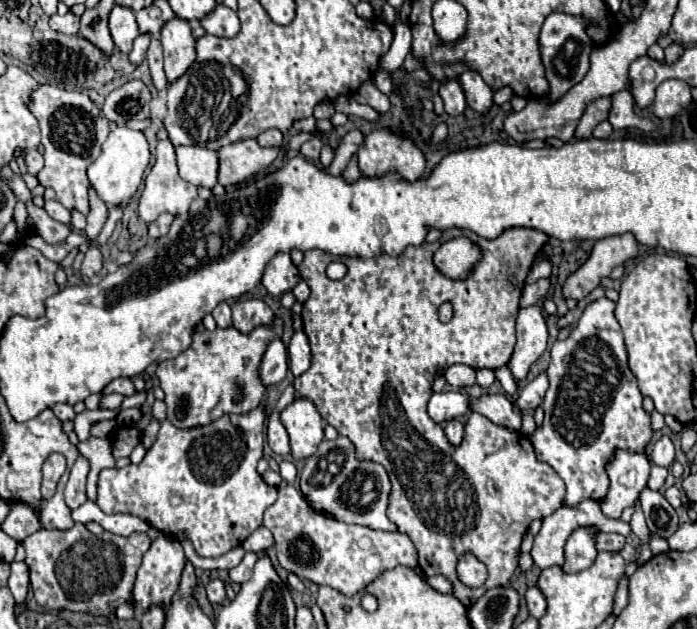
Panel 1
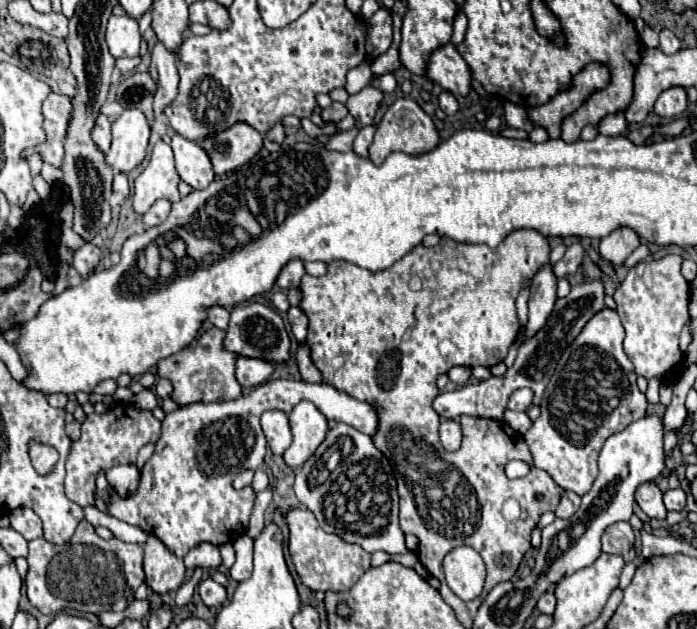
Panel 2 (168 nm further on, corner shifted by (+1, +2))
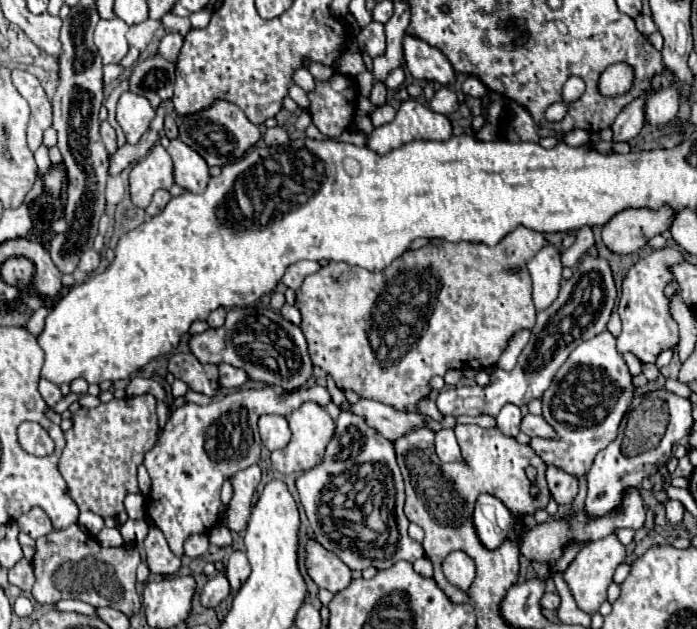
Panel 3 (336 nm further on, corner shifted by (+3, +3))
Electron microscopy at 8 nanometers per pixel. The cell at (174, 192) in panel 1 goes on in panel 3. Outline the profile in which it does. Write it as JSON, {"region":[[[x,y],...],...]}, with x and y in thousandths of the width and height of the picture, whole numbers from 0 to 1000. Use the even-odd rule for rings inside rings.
{"region":[[[224,227],[207,253],[201,253],[187,272],[187,313],[195,329],[209,332],[221,304],[244,300],[250,291],[247,253],[238,237]]]}

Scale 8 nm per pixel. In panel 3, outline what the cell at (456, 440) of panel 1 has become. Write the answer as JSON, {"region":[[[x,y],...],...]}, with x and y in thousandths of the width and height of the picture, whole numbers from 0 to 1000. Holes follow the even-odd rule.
{"region":[[[634,682],[626,688],[626,723],[637,736],[648,736],[657,733],[657,727],[663,727],[648,682]]]}

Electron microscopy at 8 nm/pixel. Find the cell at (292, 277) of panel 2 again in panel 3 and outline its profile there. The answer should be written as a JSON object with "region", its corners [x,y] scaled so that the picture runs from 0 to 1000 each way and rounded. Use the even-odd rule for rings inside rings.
{"region":[[[430,415],[430,418],[422,418],[410,428],[410,437],[405,440],[405,450],[416,459],[428,459],[436,447],[436,440],[453,434],[459,428],[459,421],[453,415]]]}

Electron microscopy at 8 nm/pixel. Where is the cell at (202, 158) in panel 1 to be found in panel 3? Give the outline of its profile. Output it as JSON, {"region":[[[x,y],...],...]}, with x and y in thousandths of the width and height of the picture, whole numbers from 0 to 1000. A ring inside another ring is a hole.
{"region":[[[247,221],[238,240],[250,256],[250,288],[273,307],[290,307],[301,285],[296,256],[258,221]]]}

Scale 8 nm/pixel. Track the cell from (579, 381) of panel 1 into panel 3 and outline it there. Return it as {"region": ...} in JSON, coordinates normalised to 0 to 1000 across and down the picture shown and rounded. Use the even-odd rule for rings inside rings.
{"region":[[[867,526],[818,561],[815,574],[801,587],[792,612],[778,628],[778,660],[801,685],[803,698],[792,701],[766,695],[760,711],[780,736],[792,736],[826,758],[835,758],[846,749],[855,720],[881,701],[907,631],[907,596],[892,564],[884,558],[884,539]]]}

